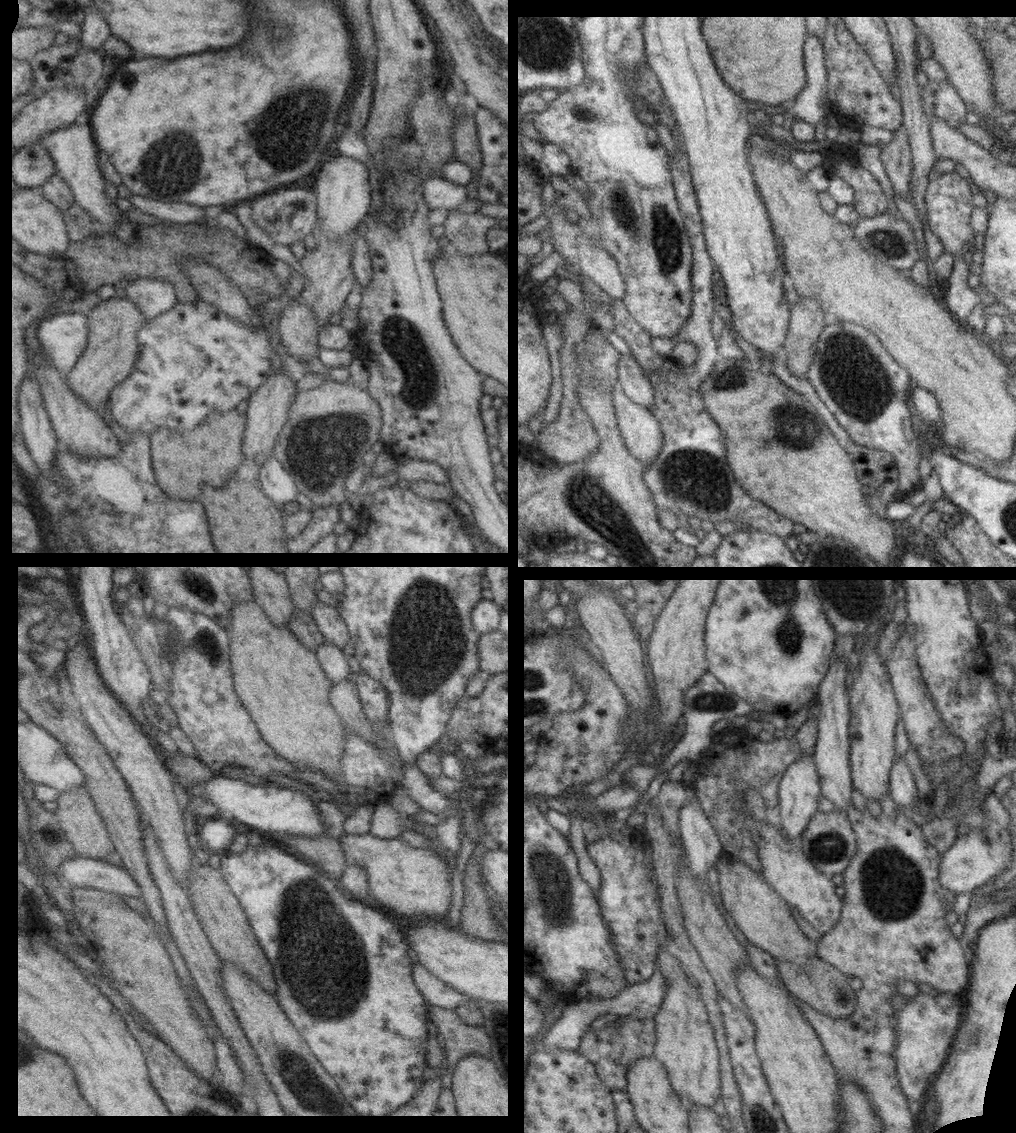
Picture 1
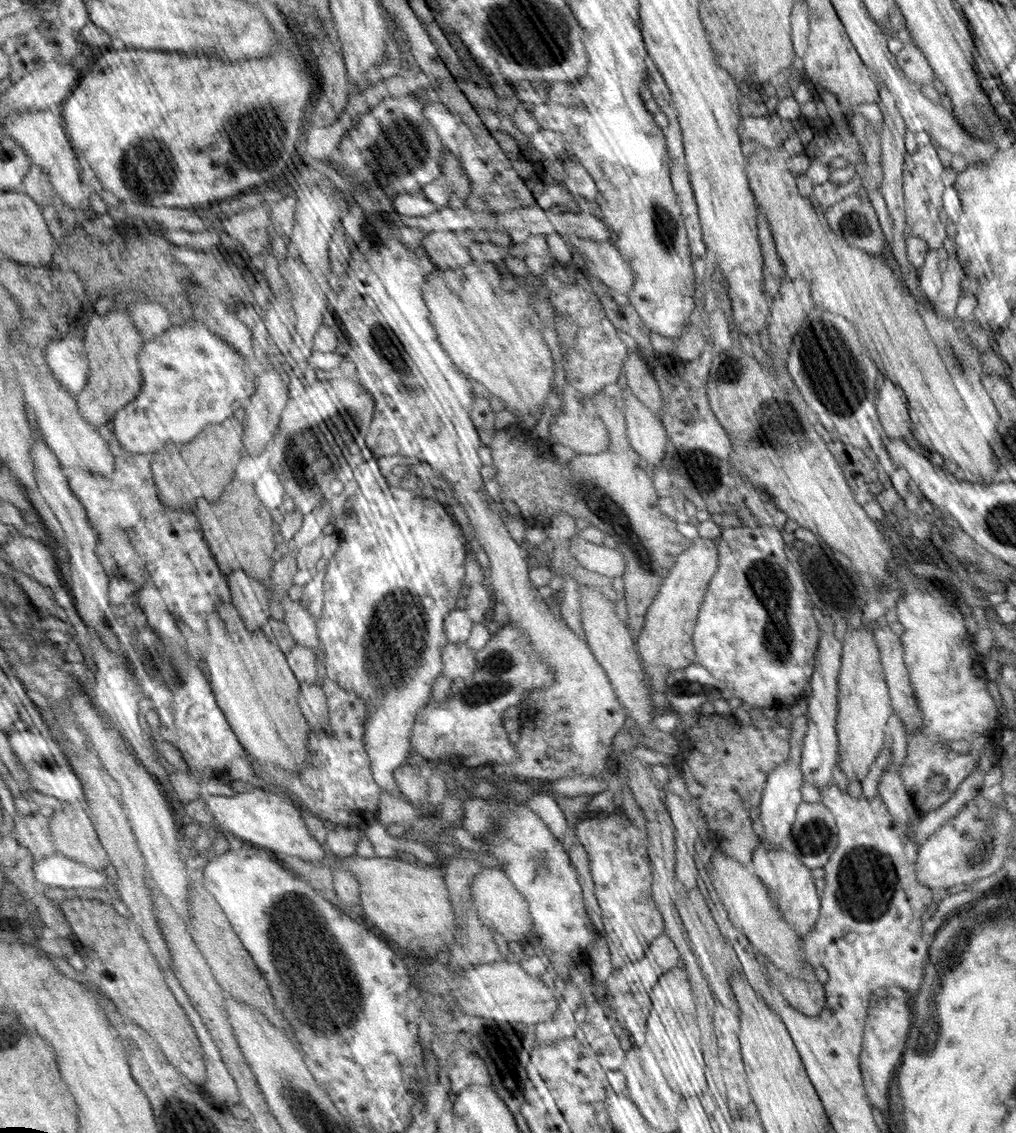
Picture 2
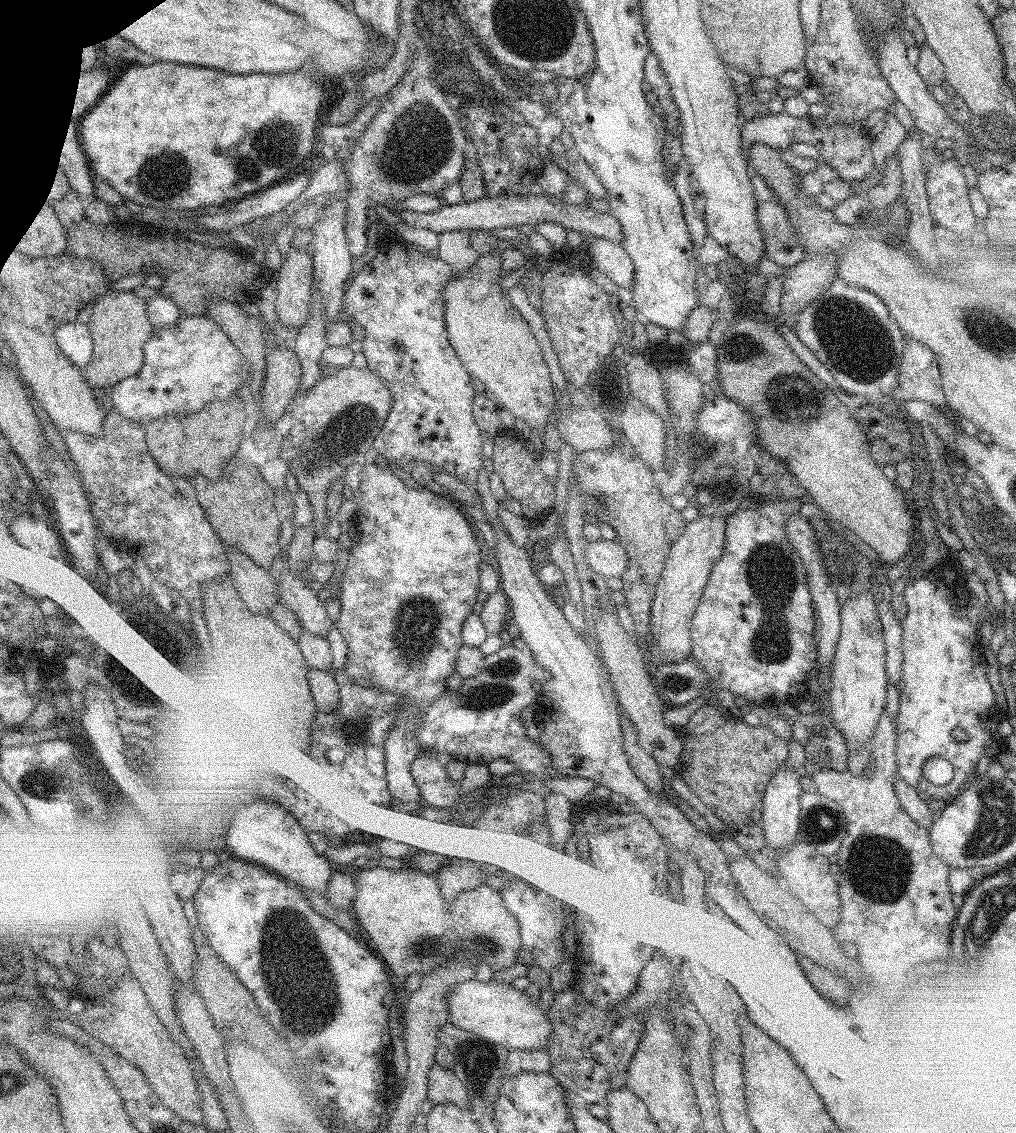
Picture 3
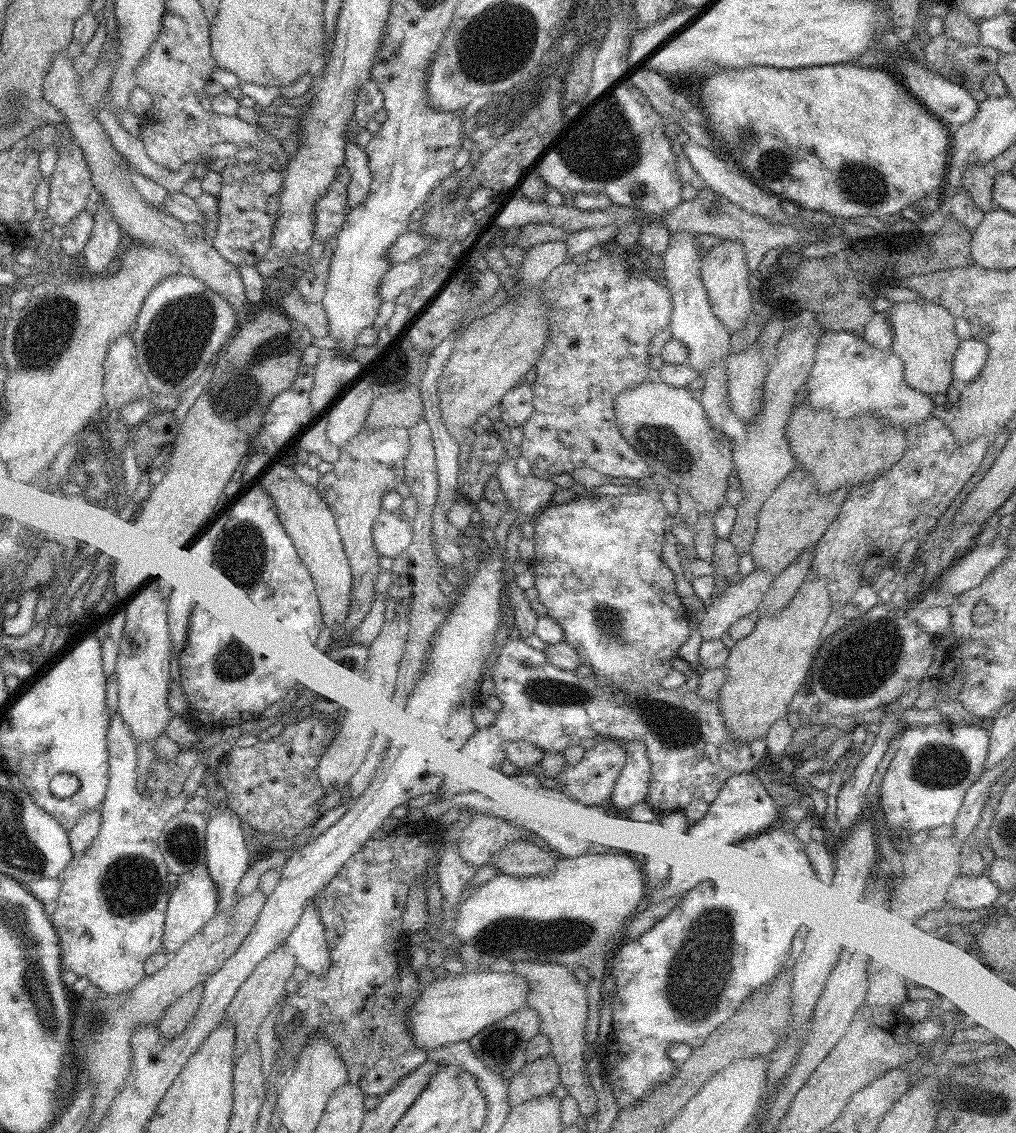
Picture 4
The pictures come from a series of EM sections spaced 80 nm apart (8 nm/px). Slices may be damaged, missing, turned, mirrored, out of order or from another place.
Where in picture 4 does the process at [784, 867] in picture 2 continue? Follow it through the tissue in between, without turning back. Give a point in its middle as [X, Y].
[194, 903]

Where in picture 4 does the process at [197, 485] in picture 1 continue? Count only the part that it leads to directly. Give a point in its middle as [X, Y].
[842, 453]

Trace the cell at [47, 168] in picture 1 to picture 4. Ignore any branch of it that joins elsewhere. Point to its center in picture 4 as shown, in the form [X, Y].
[1006, 194]

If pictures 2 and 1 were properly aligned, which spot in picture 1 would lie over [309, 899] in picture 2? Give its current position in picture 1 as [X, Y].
[323, 882]

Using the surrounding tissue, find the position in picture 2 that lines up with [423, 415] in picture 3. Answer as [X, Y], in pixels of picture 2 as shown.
[415, 414]

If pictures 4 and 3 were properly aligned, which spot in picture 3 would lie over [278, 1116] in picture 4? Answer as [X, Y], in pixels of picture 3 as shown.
[702, 1129]

